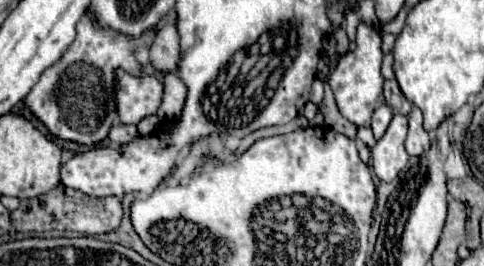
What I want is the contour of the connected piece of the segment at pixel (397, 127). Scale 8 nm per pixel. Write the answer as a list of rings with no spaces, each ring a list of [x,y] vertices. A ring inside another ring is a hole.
[[[396,114],[386,134],[372,148],[372,158],[374,158],[372,168],[382,182],[392,182],[410,160],[410,156],[404,150],[406,132],[408,132],[408,118]]]

